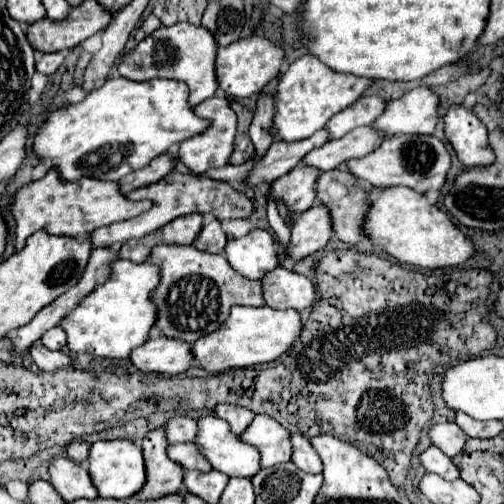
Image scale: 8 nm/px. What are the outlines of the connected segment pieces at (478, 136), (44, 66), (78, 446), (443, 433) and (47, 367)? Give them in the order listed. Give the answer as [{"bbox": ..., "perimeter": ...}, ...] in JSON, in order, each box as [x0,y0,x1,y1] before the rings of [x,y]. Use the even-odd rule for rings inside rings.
[{"bbox":[444,106,494,166],"perimeter":[[[450,106],[444,114],[444,134],[464,166],[488,166],[494,162],[486,126],[472,110],[464,106]]]},{"bbox":[36,52,64,74],"perimeter":[[[56,52],[56,54],[44,54],[38,62],[36,62],[36,70],[42,72],[42,74],[54,74],[60,64],[64,62],[64,56],[62,52]]]},{"bbox":[66,438,90,462],"perimeter":[[[78,438],[78,440],[74,440],[74,442],[68,444],[66,454],[68,454],[68,458],[74,460],[74,462],[84,462],[84,460],[88,458],[88,448],[90,448],[90,444]]]},{"bbox":[428,422,466,456],"perimeter":[[[446,422],[446,424],[434,424],[428,430],[428,436],[432,440],[434,446],[438,446],[446,456],[456,456],[462,452],[466,436],[460,428],[456,428],[454,422]]]},{"bbox":[30,344,72,372],"perimeter":[[[34,344],[30,350],[32,360],[36,362],[36,366],[44,372],[56,372],[62,368],[68,368],[72,364],[72,358],[64,352],[52,352],[48,348],[44,348],[42,344]]]}]

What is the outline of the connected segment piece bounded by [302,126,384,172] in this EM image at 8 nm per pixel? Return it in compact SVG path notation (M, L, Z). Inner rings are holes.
M372 126L354 128L346 136L338 140L330 140L328 144L306 154L302 164L312 166L320 172L334 170L334 168L340 168L350 158L362 158L370 154L382 140L384 140L384 134L376 132Z

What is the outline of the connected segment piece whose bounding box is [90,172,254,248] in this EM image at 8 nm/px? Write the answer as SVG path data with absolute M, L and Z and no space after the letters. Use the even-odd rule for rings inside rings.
M170 172L164 176L164 180L158 180L158 184L152 184L152 188L136 188L126 194L130 200L152 200L152 208L136 218L116 222L112 226L98 228L96 232L90 234L92 248L112 248L116 244L122 244L132 238L142 238L150 232L156 232L164 224L172 222L178 216L190 214L188 210L198 210L200 214L214 214L218 220L228 220L228 218L248 218L254 210L252 200L248 200L242 192L232 188L228 182L218 182L206 176L194 176L194 174L180 174L180 172Z

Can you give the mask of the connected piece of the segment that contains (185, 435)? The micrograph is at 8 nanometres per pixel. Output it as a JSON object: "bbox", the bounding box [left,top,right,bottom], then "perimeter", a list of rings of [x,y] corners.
{"bbox":[164,416,196,444],"perimeter":[[[174,416],[164,424],[166,438],[170,444],[174,442],[192,442],[196,436],[196,420],[190,416]]]}

